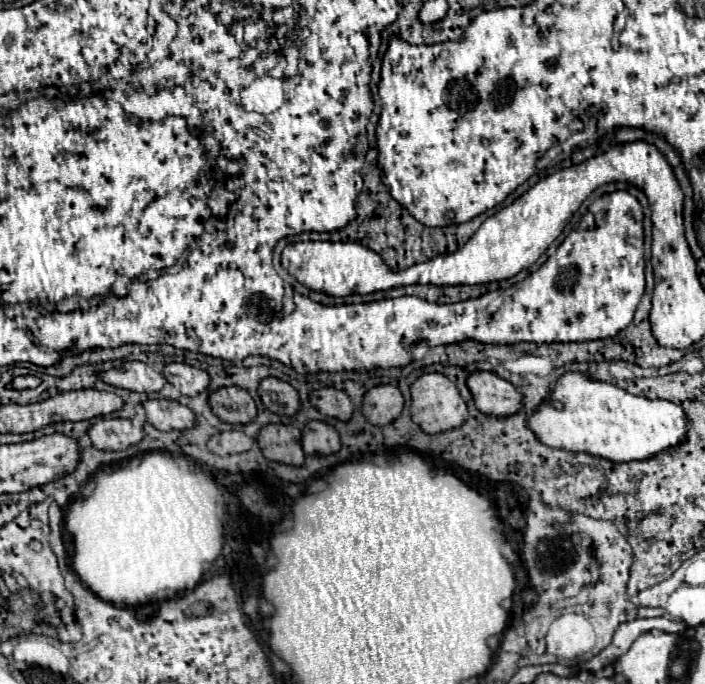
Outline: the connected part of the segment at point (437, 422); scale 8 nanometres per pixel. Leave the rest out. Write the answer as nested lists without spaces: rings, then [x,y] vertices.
[[[426,373],[412,385],[412,421],[420,425],[424,433],[436,435],[450,429],[460,427],[468,417],[468,407],[460,397],[456,385],[440,375],[440,373]]]

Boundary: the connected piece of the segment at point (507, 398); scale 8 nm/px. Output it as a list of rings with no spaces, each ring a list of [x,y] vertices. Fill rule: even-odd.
[[[472,373],[468,377],[468,387],[474,395],[478,411],[488,417],[510,417],[522,409],[522,393],[494,373]]]

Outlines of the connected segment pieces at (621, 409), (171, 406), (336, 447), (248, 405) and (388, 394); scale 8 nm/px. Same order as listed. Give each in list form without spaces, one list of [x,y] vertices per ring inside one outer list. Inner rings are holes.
[[[584,373],[562,375],[550,399],[530,417],[530,429],[544,445],[572,453],[590,453],[612,463],[650,459],[680,445],[686,439],[688,423],[684,409],[672,401],[636,397],[618,385],[592,381]]]
[[[154,399],[154,401],[146,401],[146,417],[148,421],[160,429],[160,431],[184,431],[184,429],[192,429],[194,427],[194,413],[180,405],[178,401],[168,401],[168,399]]]
[[[310,421],[302,433],[302,449],[306,455],[332,455],[340,451],[340,437],[328,423]]]
[[[222,387],[210,395],[214,415],[230,425],[246,425],[256,419],[256,403],[246,389]]]
[[[378,385],[364,395],[362,413],[372,425],[388,425],[402,413],[404,397],[394,385]]]

